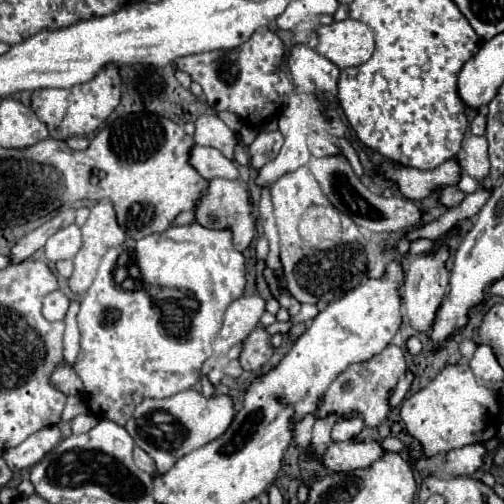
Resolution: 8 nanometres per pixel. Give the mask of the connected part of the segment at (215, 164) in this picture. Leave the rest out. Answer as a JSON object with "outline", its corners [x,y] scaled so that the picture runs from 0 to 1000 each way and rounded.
{"outline":[[[393,286],[381,290],[377,329],[409,357],[421,357],[421,353],[468,357],[472,353],[468,325],[460,317],[444,313],[437,298],[417,294],[417,290],[393,290]]]}

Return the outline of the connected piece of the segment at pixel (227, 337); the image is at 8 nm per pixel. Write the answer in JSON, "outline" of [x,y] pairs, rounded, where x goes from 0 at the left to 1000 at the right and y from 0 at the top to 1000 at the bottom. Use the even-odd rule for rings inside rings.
{"outline":[[[512,583],[468,591],[448,615],[444,647],[425,675],[425,698],[452,698],[464,683],[480,679],[516,639],[516,627],[524,623],[524,603],[524,591],[516,591]]]}

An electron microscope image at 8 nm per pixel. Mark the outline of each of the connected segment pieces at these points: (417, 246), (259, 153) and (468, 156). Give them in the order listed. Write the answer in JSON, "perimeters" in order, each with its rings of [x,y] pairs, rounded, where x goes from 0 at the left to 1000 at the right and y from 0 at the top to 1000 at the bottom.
{"perimeters":[[[[821,476],[821,480],[813,484],[810,504],[813,504],[813,508],[829,508],[829,504],[853,500],[857,492],[861,492],[861,480],[857,480],[857,476]]],[[[552,258],[548,262],[516,262],[492,294],[492,302],[500,310],[500,329],[520,333],[532,321],[540,321],[540,313],[548,313],[548,306],[556,302],[560,286],[563,286],[563,270]]],[[[929,270],[917,282],[913,325],[929,349],[956,361],[968,349],[972,321],[968,321],[968,282],[960,270]]]]}

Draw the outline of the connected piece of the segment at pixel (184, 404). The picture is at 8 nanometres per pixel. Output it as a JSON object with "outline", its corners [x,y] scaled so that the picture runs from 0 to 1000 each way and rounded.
{"outline":[[[365,774],[325,794],[294,790],[282,802],[274,802],[262,829],[250,841],[250,853],[266,869],[266,877],[306,909],[313,937],[325,940],[361,905],[437,869],[444,853],[452,853],[464,825],[468,813],[464,794],[456,786],[437,782],[405,790],[393,774]]]}

